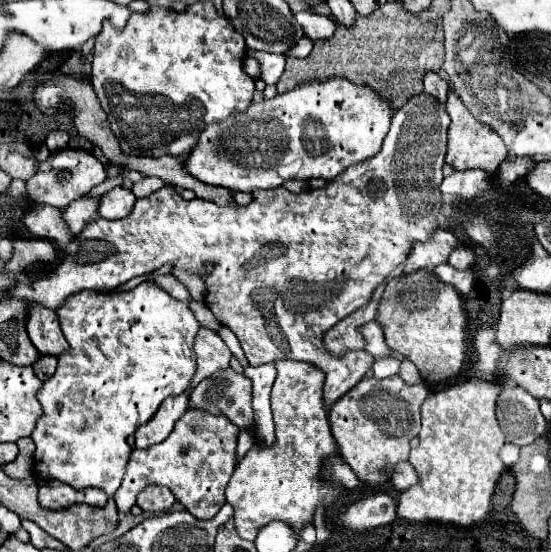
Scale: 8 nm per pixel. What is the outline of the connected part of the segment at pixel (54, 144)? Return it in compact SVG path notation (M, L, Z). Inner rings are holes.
M54 130L46 136L46 146L52 154L64 150L66 144L68 144L68 132L64 132L64 130Z

